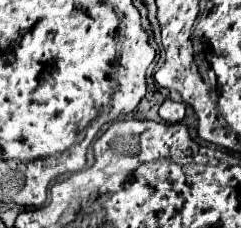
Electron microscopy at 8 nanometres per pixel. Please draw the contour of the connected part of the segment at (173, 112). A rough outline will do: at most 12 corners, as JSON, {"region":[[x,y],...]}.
{"region":[[165,101],[159,115],[167,123],[179,123],[185,115],[185,105]]}

